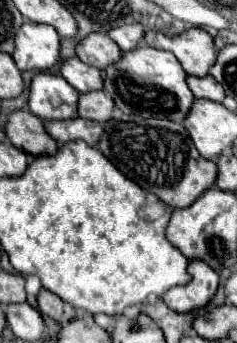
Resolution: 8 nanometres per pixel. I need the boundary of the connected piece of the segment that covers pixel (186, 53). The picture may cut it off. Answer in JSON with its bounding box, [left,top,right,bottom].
[144,27,218,77]

